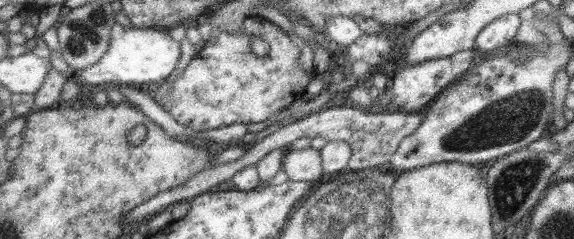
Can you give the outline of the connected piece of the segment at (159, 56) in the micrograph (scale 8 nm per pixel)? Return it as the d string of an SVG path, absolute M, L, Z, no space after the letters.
M115 22L110 29L109 46L93 65L74 74L86 92L96 89L101 83L149 83L155 87L175 69L179 61L179 42L175 41L164 29L125 27Z

